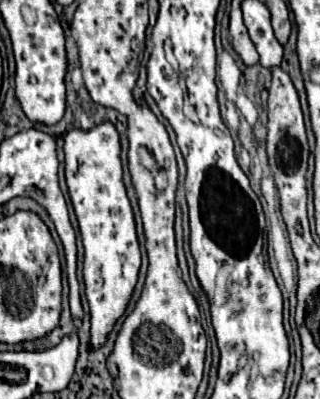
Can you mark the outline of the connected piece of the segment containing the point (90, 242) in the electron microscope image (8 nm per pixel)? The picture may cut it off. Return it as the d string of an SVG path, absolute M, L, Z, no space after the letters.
M109 121L93 127L91 131L73 129L65 137L65 183L79 221L79 231L85 247L83 281L85 297L91 311L91 341L101 347L113 329L115 321L125 313L129 297L135 289L141 253L135 233L133 211L121 181L120 137Z

